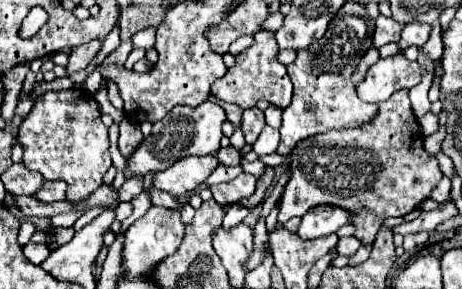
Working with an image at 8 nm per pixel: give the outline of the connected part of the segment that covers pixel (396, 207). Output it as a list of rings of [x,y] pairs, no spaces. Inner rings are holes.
[[[397,90],[393,98],[379,104],[379,114],[371,124],[361,128],[329,130],[329,134],[317,134],[317,138],[305,138],[305,142],[297,142],[297,146],[291,152],[291,178],[281,198],[279,222],[285,224],[293,216],[301,218],[313,206],[331,204],[353,212],[351,218],[351,224],[355,226],[353,236],[361,244],[373,244],[385,218],[405,216],[407,212],[417,208],[423,200],[429,198],[433,186],[439,180],[441,170],[437,158],[427,154],[423,148],[423,132],[411,110],[409,90]]]

